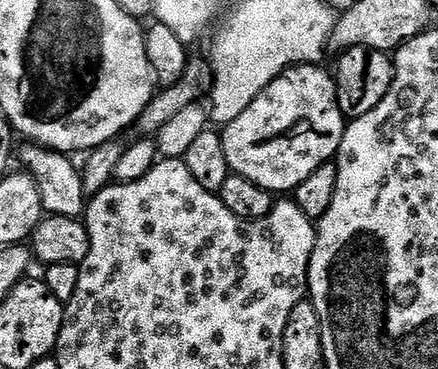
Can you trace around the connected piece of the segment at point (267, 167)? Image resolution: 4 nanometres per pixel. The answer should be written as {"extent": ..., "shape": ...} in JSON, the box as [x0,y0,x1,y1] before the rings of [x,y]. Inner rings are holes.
{"extent":[222,64,349,194],"shape":[[[296,64],[293,68],[286,68],[272,84],[261,90],[261,94],[257,94],[247,109],[222,129],[225,158],[229,158],[234,175],[249,178],[249,182],[257,182],[257,186],[272,194],[291,194],[301,182],[305,182],[305,178],[309,178],[309,174],[313,174],[313,170],[317,170],[317,166],[334,161],[338,156],[349,117],[339,99],[339,85],[335,83],[334,75],[319,67],[323,66]]]}

